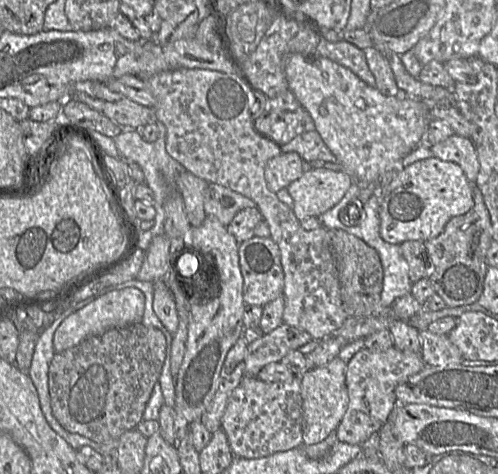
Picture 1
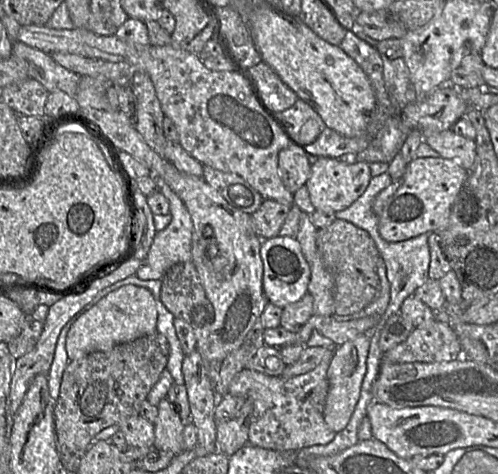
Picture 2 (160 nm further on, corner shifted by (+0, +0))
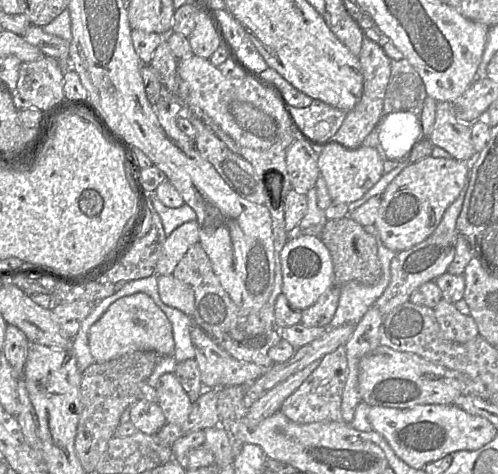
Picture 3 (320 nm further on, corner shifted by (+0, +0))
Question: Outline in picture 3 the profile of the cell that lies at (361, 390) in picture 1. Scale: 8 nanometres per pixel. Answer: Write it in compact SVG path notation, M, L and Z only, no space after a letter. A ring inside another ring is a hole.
M441 300L434 311L444 339L465 344L479 335L474 319L470 315L459 312L454 304Z

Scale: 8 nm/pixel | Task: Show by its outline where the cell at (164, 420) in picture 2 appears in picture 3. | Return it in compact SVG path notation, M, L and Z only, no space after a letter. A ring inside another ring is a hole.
M165 373L156 385L157 402L167 424L183 423L189 416L193 403L174 373Z

